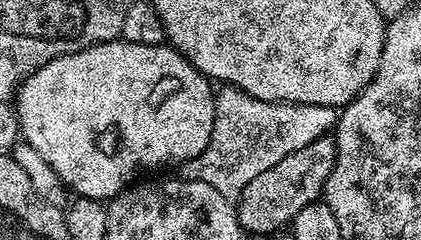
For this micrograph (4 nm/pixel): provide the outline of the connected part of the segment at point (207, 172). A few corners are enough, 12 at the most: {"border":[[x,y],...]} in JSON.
{"border":[[229,86],[208,146],[180,168],[237,201],[337,125],[339,109]]}

